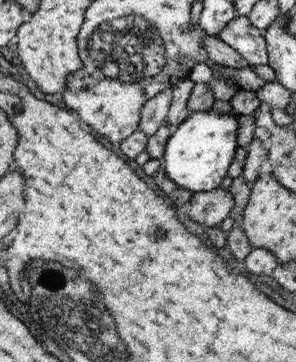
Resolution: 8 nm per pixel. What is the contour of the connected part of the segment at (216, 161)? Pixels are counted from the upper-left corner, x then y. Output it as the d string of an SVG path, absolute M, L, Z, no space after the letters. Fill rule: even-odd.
M236 89L229 100L229 108L231 114L217 114L211 109L193 112L173 128L171 136L165 143L162 156L162 170L169 180L192 193L210 191L219 187L238 145L237 118L252 115L260 105L255 92Z

